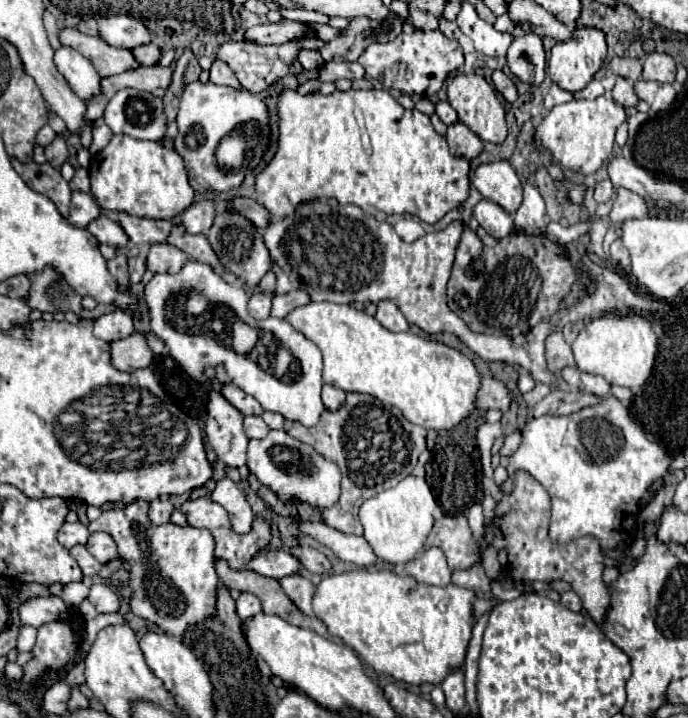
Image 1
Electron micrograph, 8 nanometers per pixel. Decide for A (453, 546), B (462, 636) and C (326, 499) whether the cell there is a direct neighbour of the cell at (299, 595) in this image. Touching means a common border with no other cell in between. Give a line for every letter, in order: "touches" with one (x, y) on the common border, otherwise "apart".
A: apart
B: touches (312, 600)
C: apart

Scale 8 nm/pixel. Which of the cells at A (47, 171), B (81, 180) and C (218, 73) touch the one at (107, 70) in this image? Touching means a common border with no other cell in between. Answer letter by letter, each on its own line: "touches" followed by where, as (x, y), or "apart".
A: apart
B: apart
C: apart

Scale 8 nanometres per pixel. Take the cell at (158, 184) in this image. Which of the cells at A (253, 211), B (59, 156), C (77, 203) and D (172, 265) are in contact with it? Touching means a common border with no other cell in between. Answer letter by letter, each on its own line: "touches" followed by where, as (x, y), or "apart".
A: apart
B: apart
C: touches (95, 201)
D: apart

